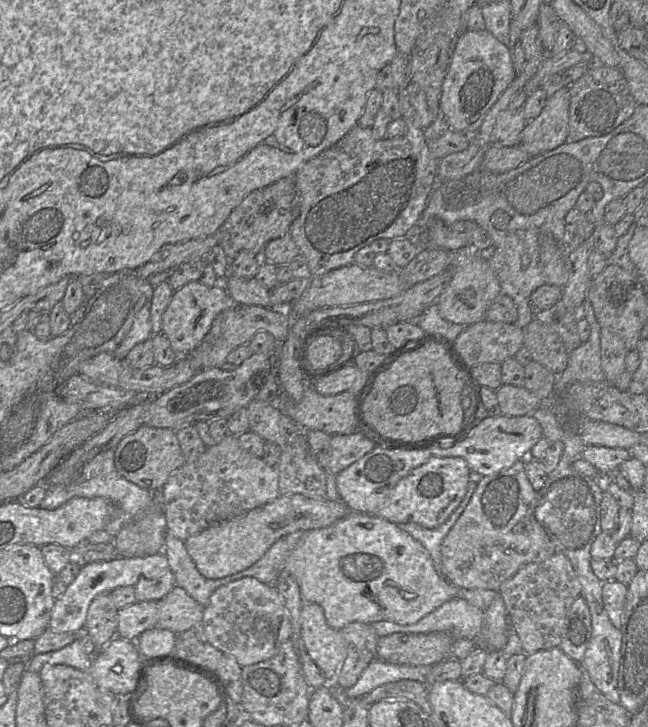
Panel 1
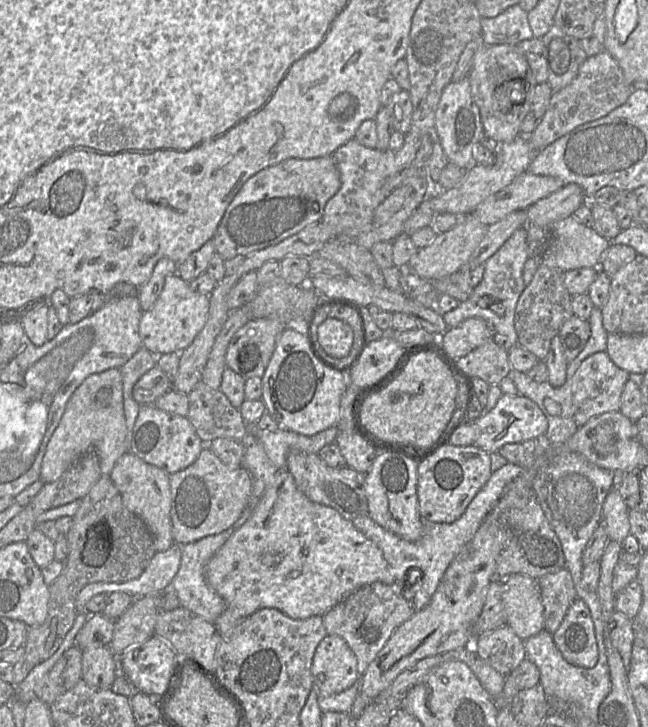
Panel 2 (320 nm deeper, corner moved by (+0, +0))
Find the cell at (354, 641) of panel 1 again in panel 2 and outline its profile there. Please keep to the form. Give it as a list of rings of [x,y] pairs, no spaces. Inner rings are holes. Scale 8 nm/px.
[[[373,582],[351,592],[322,617],[327,634],[339,636],[347,642],[356,656],[357,671],[362,676],[394,630],[414,612],[397,583]]]

